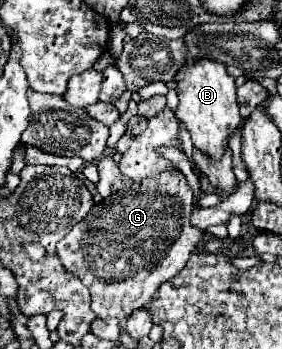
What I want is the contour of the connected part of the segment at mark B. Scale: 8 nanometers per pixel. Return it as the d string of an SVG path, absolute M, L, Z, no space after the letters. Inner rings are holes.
M197 60L183 64L173 78L177 82L179 108L175 116L187 126L193 138L193 146L207 156L223 156L227 148L227 136L241 124L239 106L235 100L235 78L229 76L227 66L215 60Z

